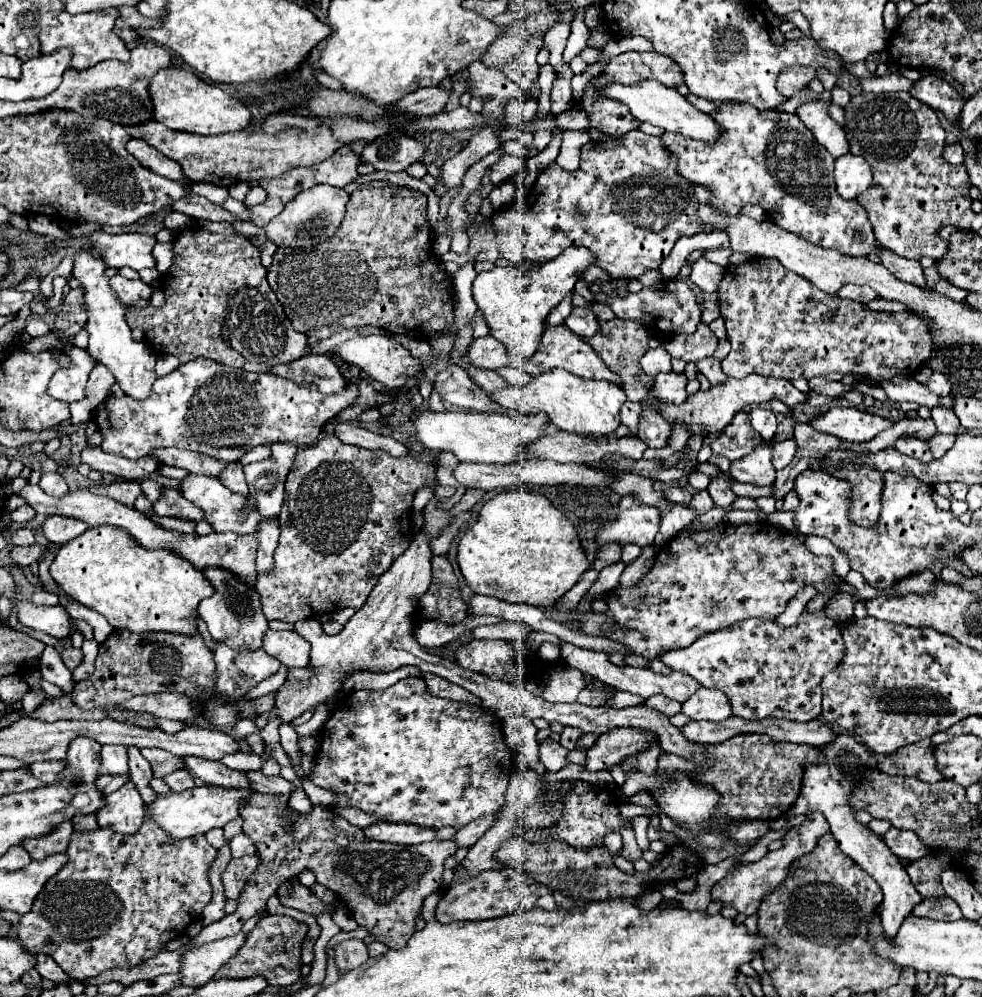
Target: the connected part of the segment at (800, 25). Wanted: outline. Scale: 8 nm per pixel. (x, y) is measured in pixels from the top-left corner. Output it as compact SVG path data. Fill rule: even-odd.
M799 11L791 12L784 16L784 22L792 22L802 33L810 36L810 24L807 19Z

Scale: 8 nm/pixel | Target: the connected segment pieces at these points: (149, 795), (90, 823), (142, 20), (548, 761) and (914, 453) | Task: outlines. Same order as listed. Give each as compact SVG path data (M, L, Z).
M128 747L128 757L130 757L130 781L136 785L136 789L140 791L144 803L150 803L150 799L154 799L154 791L148 787L148 781L152 777L152 769L150 763L142 757L138 747Z
M90 813L90 815L76 815L76 817L72 819L72 823L74 823L74 829L76 829L76 831L84 831L84 829L94 829L94 827L98 827L94 813Z
M120 7L120 17L116 19L116 25L114 25L114 33L124 41L124 43L132 43L138 39L138 35L134 35L134 29L136 27L158 27L158 19L148 19L148 17L142 17L136 7Z
M546 739L540 743L540 761L546 767L546 773L558 773L560 769L564 769L570 761L568 761L568 749L562 747L558 741Z
M902 435L902 437L896 441L894 449L898 449L900 453L906 453L906 455L910 455L910 457L916 457L916 459L920 459L920 461L924 461L924 463L928 463L928 461L932 459L928 441L918 439L918 437L914 437L914 435Z

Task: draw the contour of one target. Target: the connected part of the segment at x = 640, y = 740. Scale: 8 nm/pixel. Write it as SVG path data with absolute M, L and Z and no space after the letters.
M614 727L598 737L594 747L586 751L586 769L600 771L614 763L622 763L626 757L646 751L658 735L648 729L638 727Z

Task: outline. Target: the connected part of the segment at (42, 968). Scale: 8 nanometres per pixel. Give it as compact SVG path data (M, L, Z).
M36 955L36 971L44 977L44 979L50 979L50 981L66 981L70 979L62 969L60 965L50 959L48 955Z

